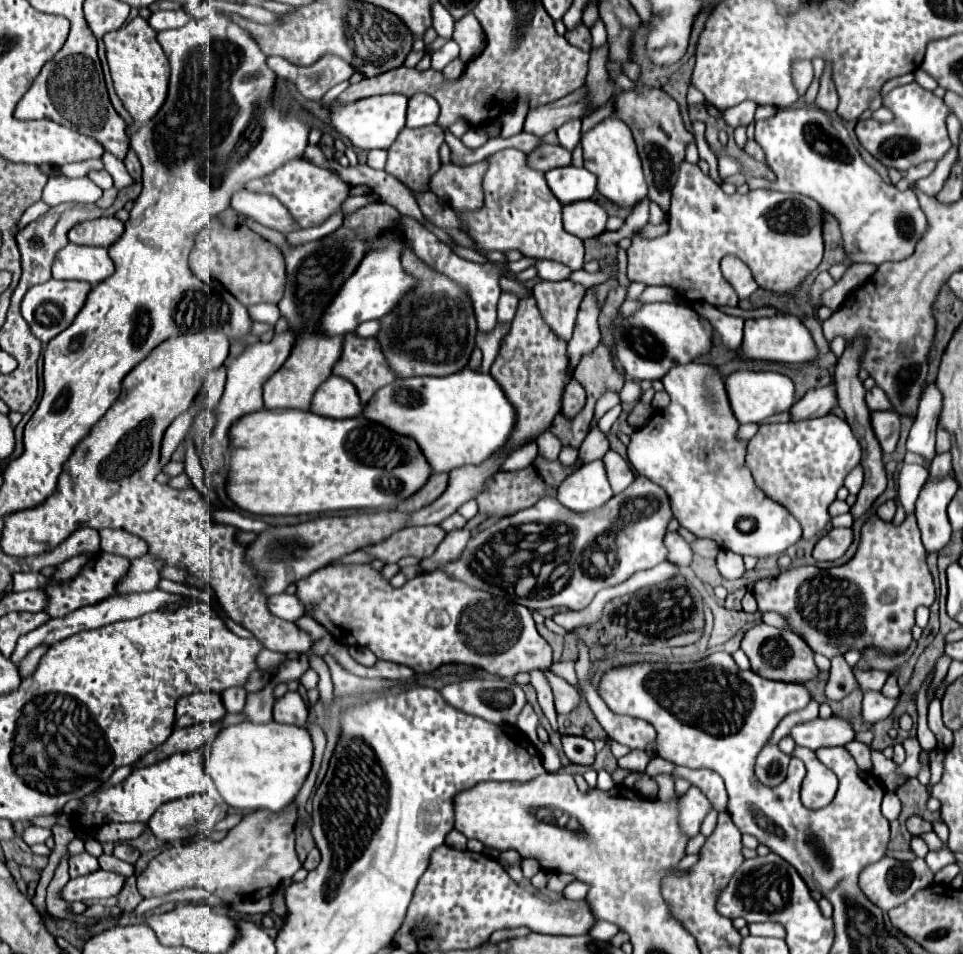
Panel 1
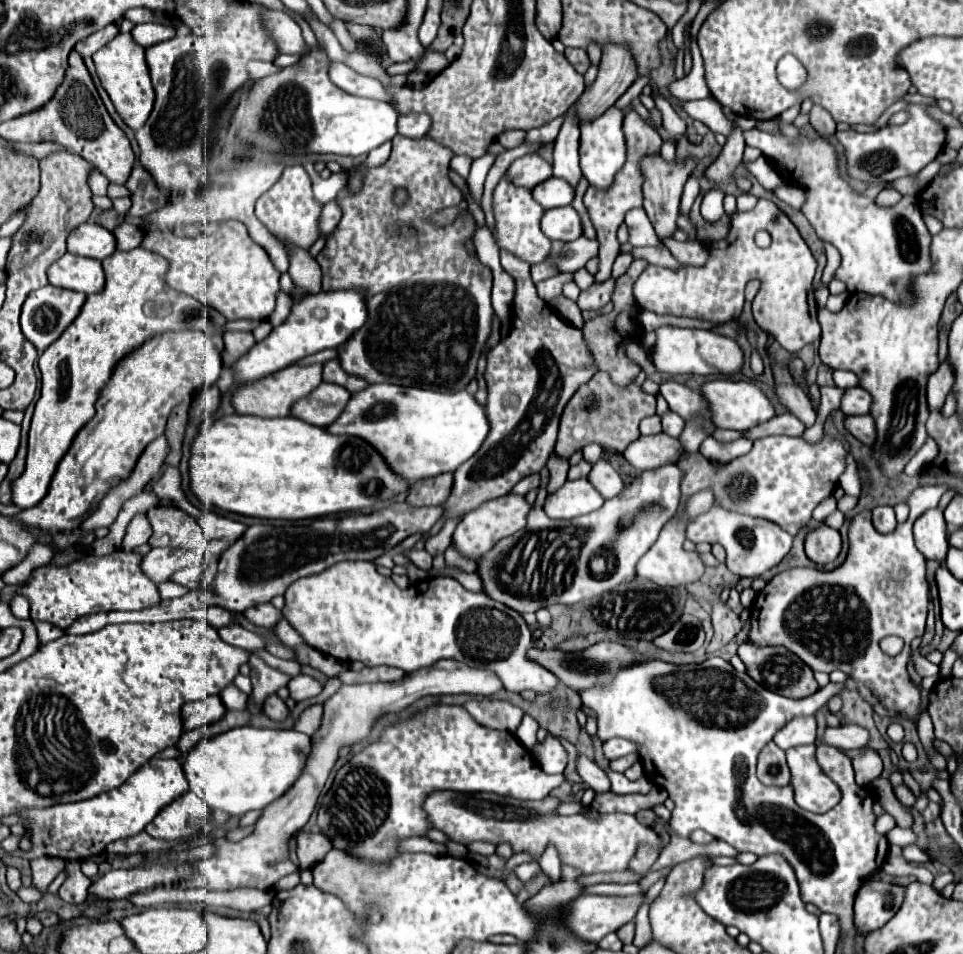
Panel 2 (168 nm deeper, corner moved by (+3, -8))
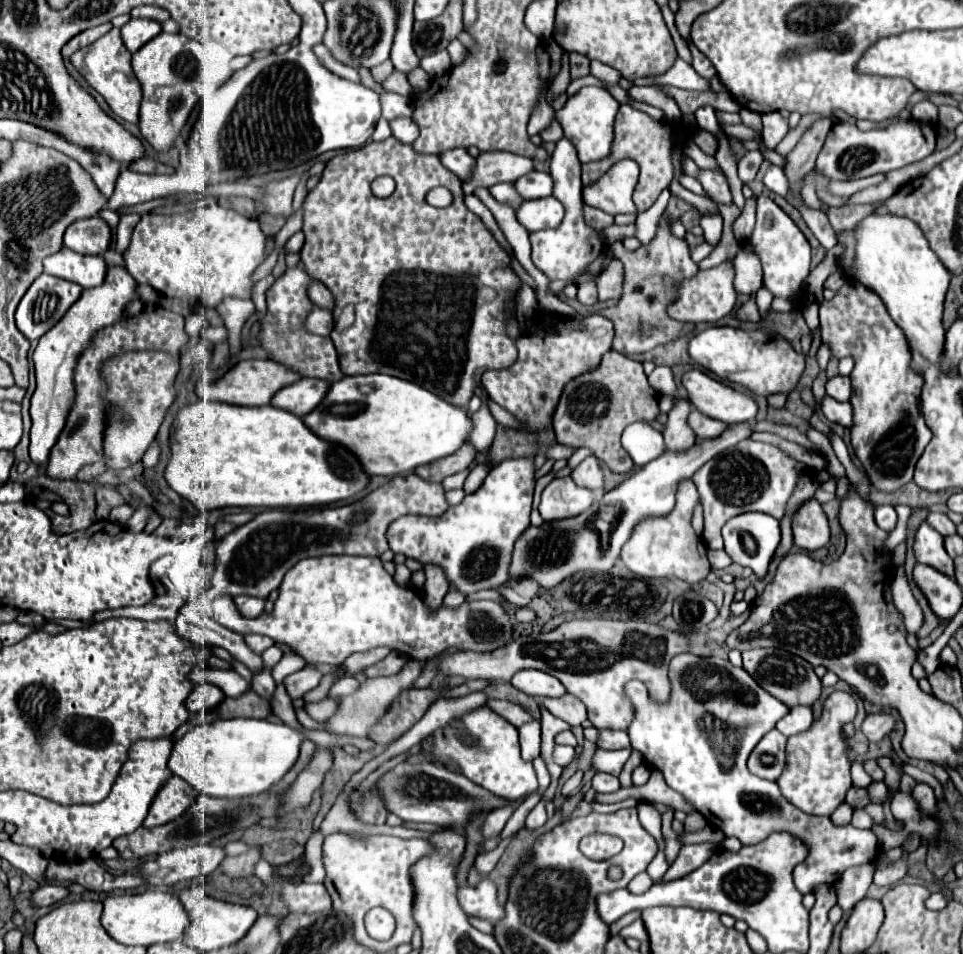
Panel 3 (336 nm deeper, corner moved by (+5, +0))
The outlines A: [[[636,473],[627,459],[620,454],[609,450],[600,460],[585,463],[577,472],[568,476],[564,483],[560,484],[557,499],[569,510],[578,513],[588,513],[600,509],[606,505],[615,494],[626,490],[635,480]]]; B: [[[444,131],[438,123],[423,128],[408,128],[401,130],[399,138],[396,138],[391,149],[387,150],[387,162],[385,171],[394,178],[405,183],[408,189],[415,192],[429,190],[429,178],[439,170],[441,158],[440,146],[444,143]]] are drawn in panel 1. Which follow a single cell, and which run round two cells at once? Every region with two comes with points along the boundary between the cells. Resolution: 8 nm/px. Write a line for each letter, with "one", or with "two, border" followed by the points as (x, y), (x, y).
A: two, border (601, 459), (604, 463), (609, 486), (614, 494)
B: one

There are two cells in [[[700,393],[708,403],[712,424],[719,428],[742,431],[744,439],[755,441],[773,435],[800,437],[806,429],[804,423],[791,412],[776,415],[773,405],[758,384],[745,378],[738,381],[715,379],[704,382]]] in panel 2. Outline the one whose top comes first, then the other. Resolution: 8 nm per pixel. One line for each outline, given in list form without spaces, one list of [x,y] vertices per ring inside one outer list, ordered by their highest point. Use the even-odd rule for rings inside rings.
[[[745,378],[738,381],[715,379],[704,382],[700,393],[708,403],[712,424],[719,428],[744,432],[776,415],[773,405],[758,384]]]
[[[785,412],[784,414],[775,415],[774,418],[758,424],[758,426],[749,428],[749,430],[742,433],[742,437],[752,441],[773,435],[800,437],[805,429],[806,426],[804,426],[804,423],[801,423],[799,418],[793,416],[791,412]]]

